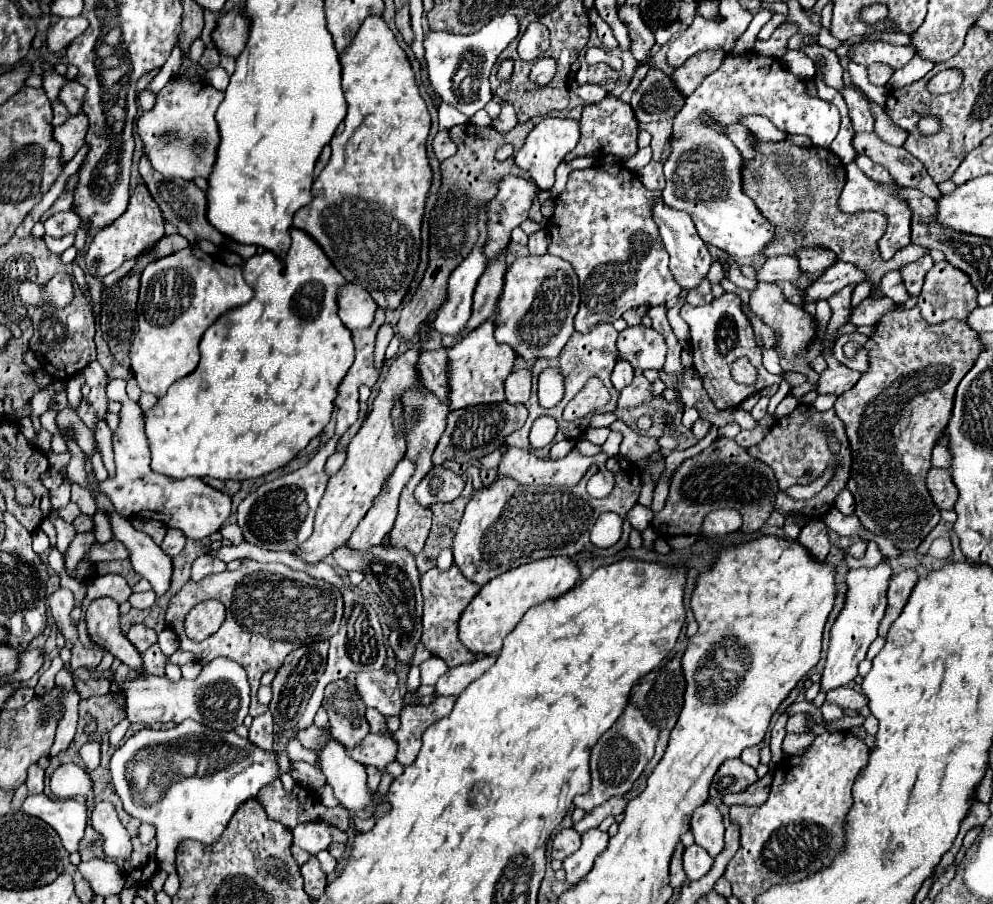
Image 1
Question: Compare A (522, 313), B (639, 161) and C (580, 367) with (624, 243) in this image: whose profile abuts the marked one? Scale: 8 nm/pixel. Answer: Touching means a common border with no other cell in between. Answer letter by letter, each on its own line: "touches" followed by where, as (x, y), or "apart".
A: touches (577, 279)
B: touches (629, 169)
C: touches (591, 328)

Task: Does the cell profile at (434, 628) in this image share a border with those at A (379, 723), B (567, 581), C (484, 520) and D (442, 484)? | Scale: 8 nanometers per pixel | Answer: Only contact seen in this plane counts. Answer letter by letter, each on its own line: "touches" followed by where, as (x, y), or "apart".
A: apart
B: touches (458, 623)
C: touches (466, 577)
D: apart

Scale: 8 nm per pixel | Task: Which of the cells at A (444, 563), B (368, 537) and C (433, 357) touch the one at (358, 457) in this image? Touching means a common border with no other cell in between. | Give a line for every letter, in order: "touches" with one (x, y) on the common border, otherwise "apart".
A: apart
B: touches (362, 519)
C: touches (415, 368)

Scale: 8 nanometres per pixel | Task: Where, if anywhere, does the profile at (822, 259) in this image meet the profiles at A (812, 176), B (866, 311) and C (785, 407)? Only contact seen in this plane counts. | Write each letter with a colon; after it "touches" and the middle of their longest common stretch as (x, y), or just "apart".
A: touches (818, 246)
B: apart
C: apart

